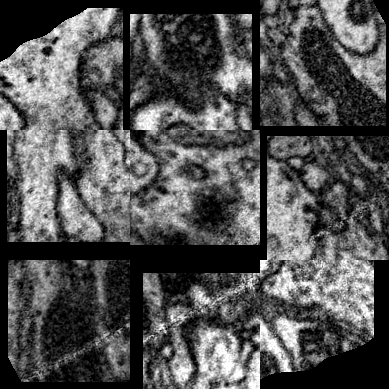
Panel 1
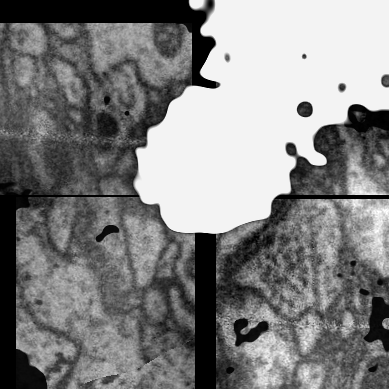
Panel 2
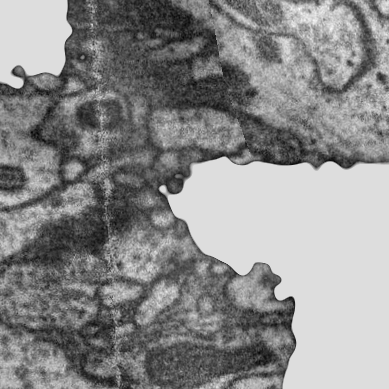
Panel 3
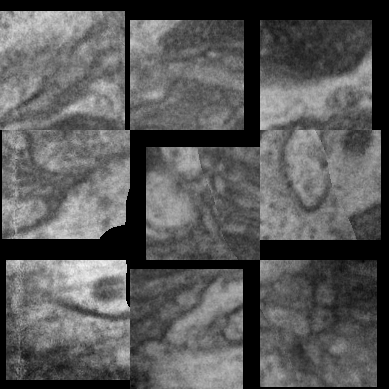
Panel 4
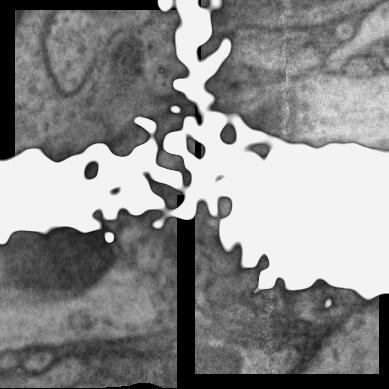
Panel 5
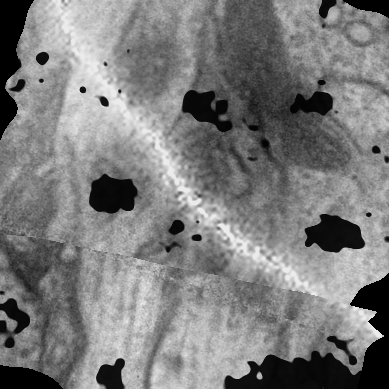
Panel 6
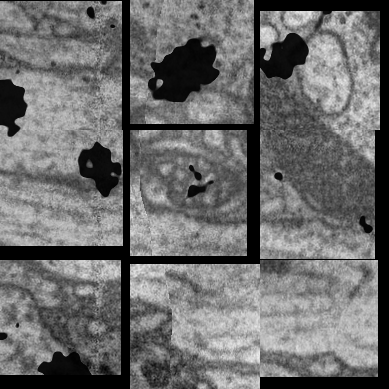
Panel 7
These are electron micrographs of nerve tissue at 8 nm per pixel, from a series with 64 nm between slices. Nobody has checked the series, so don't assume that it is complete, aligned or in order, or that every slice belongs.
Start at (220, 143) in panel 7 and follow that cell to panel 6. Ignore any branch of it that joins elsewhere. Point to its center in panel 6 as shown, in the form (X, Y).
(238, 182)

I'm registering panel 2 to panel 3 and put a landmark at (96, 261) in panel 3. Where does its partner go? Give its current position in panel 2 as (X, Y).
(277, 309)

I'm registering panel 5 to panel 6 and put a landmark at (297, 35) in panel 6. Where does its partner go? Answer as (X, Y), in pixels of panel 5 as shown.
(25, 133)

